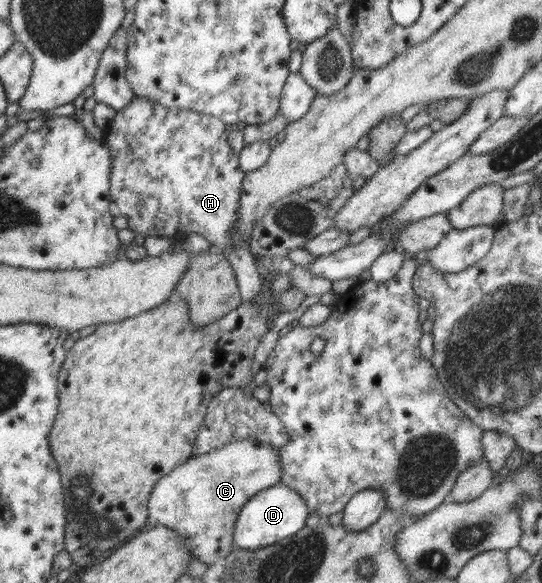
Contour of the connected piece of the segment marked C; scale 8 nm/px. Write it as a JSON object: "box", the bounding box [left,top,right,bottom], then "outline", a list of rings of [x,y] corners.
{"box":[145,441,281,566],"outline":[[[231,441],[215,451],[190,457],[157,480],[149,497],[145,527],[171,528],[197,560],[212,566],[236,546],[234,527],[242,507],[259,491],[281,483],[277,451],[259,441]]]}

